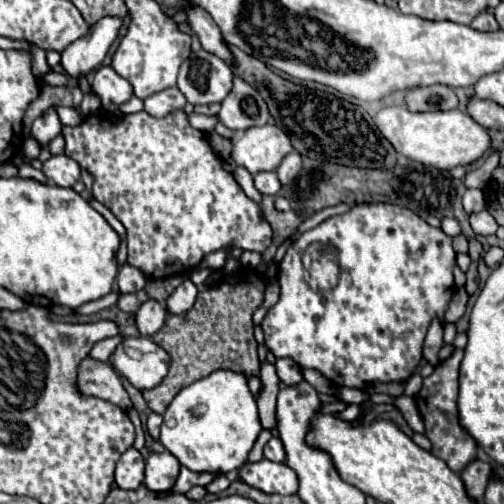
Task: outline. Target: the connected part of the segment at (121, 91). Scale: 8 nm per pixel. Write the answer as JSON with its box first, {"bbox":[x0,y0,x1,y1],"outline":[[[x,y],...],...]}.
{"bbox":[91,67,133,111],"outline":[[[99,67],[91,87],[93,87],[95,95],[101,99],[103,109],[107,109],[107,111],[119,109],[119,105],[123,105],[125,101],[129,101],[133,97],[131,83],[127,79],[123,79],[121,75],[117,75],[113,71],[113,67]]]}

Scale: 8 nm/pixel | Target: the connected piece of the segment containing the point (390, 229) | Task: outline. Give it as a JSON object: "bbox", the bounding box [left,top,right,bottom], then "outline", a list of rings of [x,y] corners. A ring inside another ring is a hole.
{"bbox":[263,203,455,387],"outline":[[[387,203],[355,205],[347,213],[331,217],[321,225],[305,231],[287,249],[277,273],[281,297],[263,319],[265,345],[275,357],[291,357],[299,367],[317,369],[327,379],[335,379],[335,383],[345,379],[345,387],[367,385],[373,381],[407,379],[421,361],[423,339],[431,319],[443,319],[447,311],[455,289],[453,265],[455,251],[451,247],[451,237],[441,229],[431,227],[411,209]],[[315,241],[335,245],[341,265],[337,287],[323,293],[317,293],[307,285],[305,269],[301,263],[305,247]]]}

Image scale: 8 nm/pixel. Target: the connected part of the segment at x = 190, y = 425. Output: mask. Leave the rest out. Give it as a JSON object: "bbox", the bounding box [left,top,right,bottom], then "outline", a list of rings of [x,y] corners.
{"bbox":[161,371,261,473],"outline":[[[215,371],[181,389],[163,413],[161,443],[181,465],[191,471],[229,473],[247,461],[247,455],[261,433],[257,401],[247,387],[243,373]]]}

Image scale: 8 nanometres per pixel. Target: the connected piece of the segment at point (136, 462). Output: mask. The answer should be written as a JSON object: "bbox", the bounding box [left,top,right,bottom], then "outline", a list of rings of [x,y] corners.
{"bbox":[115,447,145,489],"outline":[[[131,447],[117,461],[115,481],[121,489],[137,489],[143,483],[143,477],[145,477],[143,471],[145,471],[145,461],[141,453],[135,447]]]}

